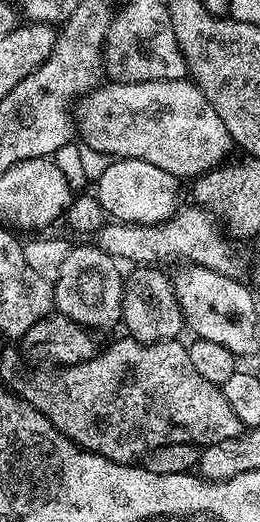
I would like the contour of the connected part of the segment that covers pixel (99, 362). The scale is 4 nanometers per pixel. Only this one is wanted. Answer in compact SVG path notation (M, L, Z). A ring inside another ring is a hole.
M134 338L119 340L107 349L96 351L93 358L80 364L47 366L44 372L23 376L18 395L32 404L61 434L87 452L96 452L115 463L132 463L135 444L147 443L151 448L166 444L206 446L242 436L244 424L233 412L220 385L205 382L197 374L187 353L187 344L178 339L144 342Z

